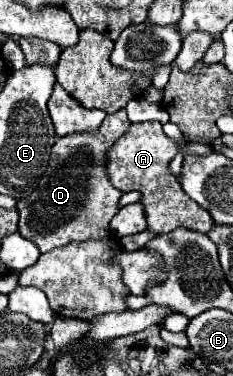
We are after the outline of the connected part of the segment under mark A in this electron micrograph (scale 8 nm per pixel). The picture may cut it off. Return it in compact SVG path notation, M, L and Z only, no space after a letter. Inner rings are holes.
M145 121L145 123L133 123L119 141L111 145L107 151L107 175L115 189L127 191L139 191L141 193L141 205L145 209L147 229L153 233L169 233L177 227L185 227L199 233L209 233L213 227L213 219L209 213L199 207L193 199L189 199L177 177L169 171L169 161L177 155L177 145L173 139L169 139L159 121Z

